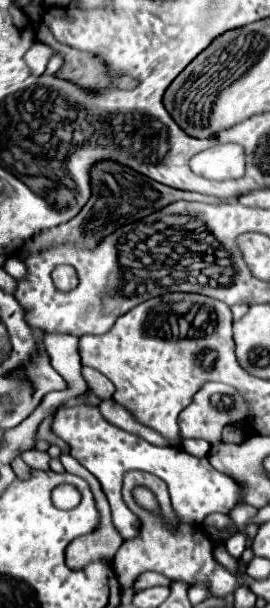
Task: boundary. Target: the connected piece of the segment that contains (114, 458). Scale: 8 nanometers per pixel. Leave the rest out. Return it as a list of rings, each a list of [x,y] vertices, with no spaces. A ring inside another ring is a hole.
[[[89,406],[61,408],[55,414],[53,430],[63,442],[69,444],[71,456],[79,460],[101,482],[101,488],[111,504],[113,524],[125,540],[137,536],[137,516],[125,506],[121,498],[123,474],[129,470],[143,470],[165,480],[171,494],[171,506],[177,512],[181,524],[201,526],[205,516],[213,512],[227,514],[241,500],[241,484],[233,476],[217,472],[207,458],[195,458],[179,448],[153,446],[135,434],[129,434],[117,426],[111,426],[101,416],[99,408],[89,408]]]

